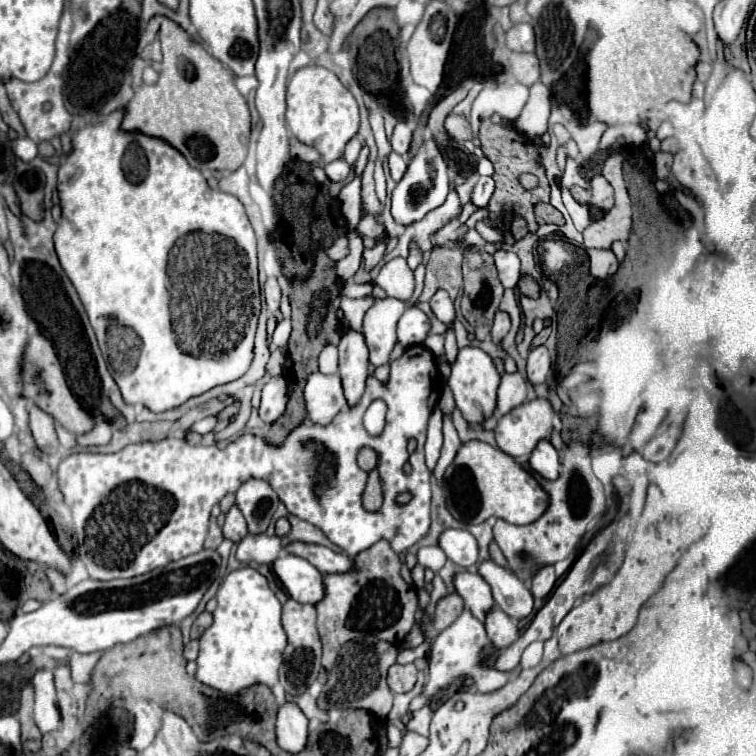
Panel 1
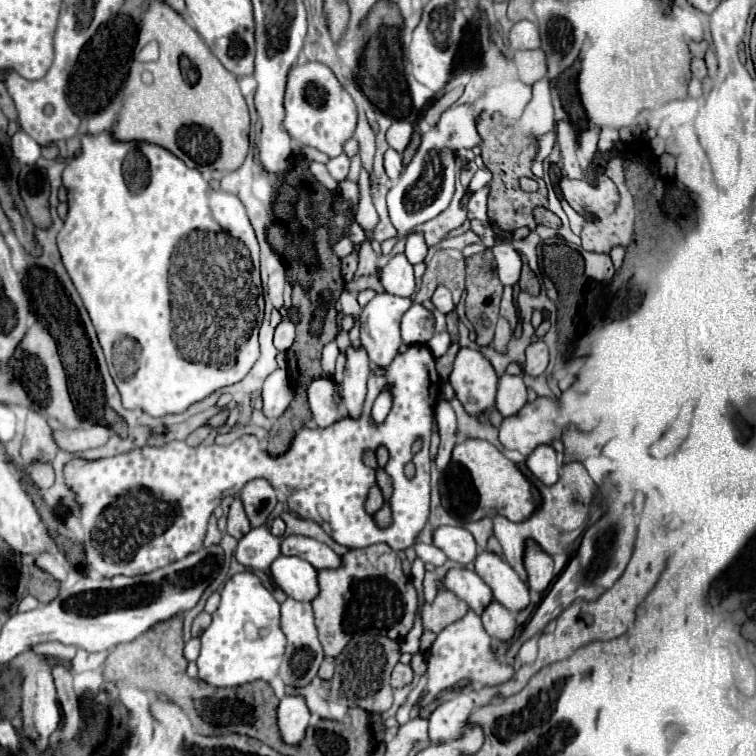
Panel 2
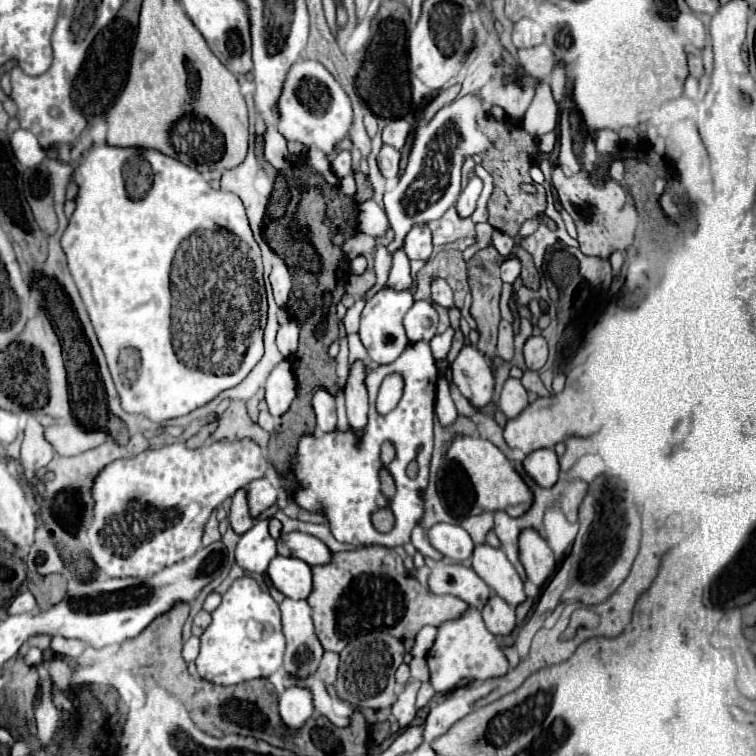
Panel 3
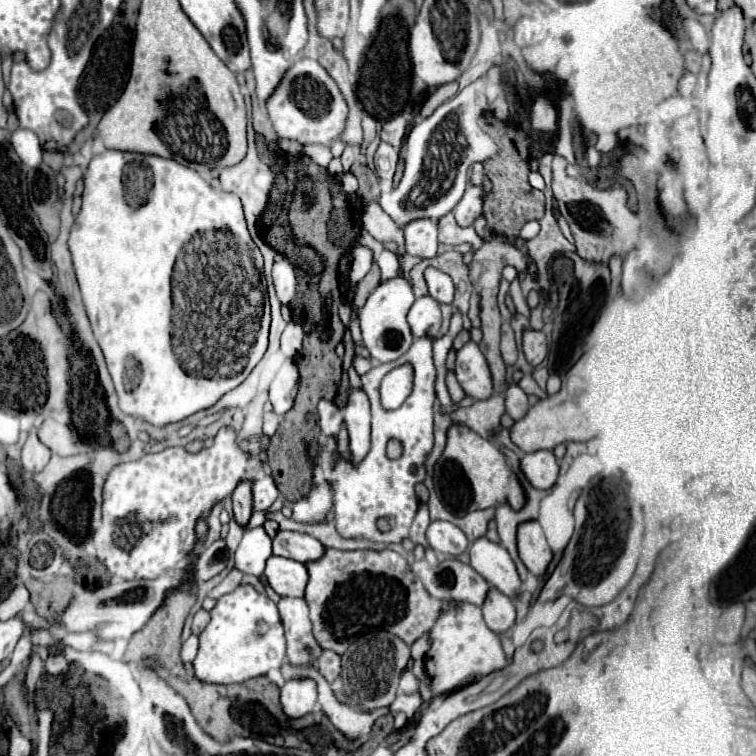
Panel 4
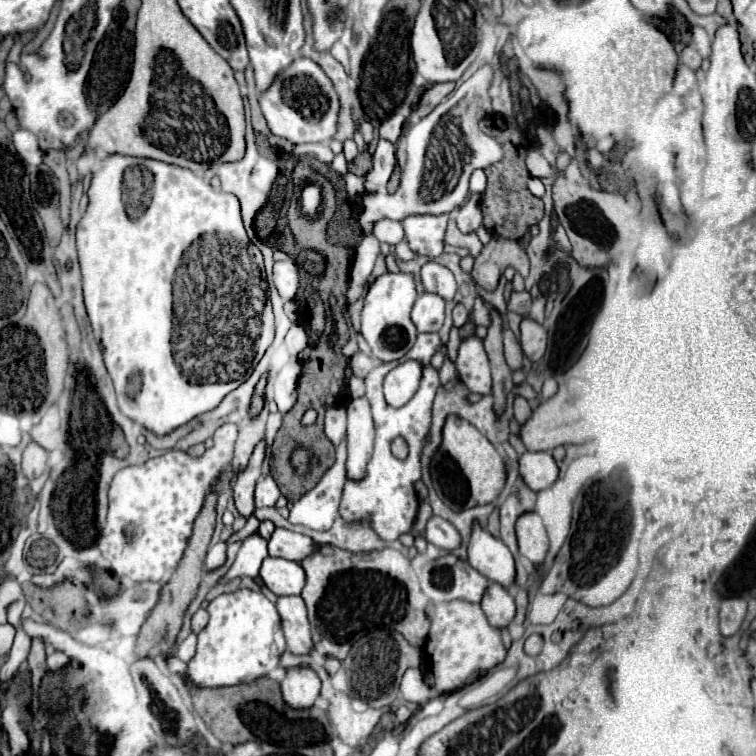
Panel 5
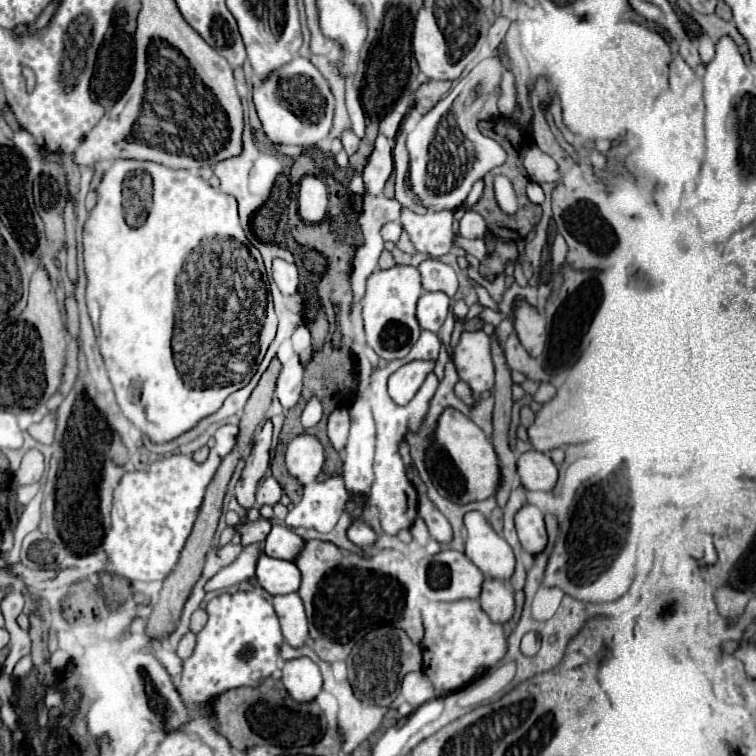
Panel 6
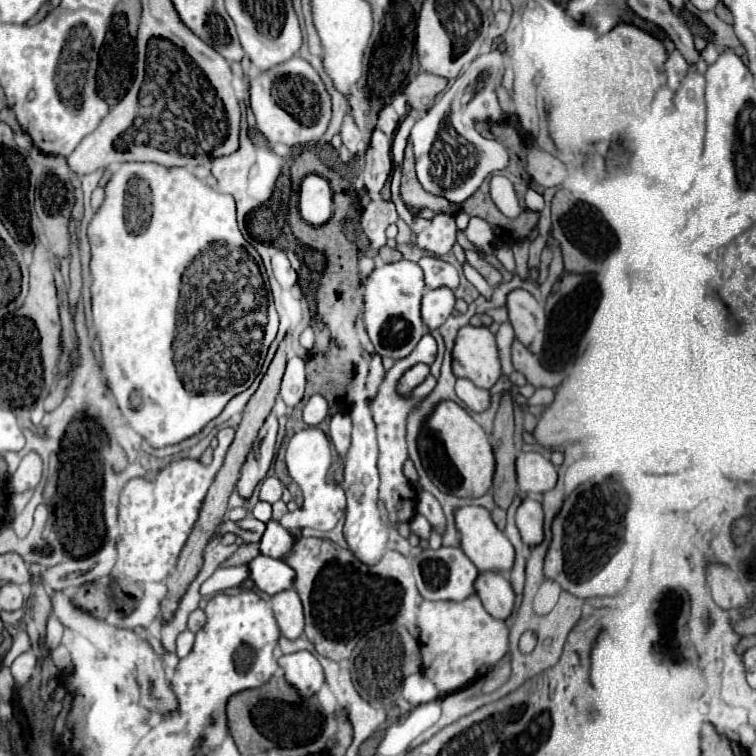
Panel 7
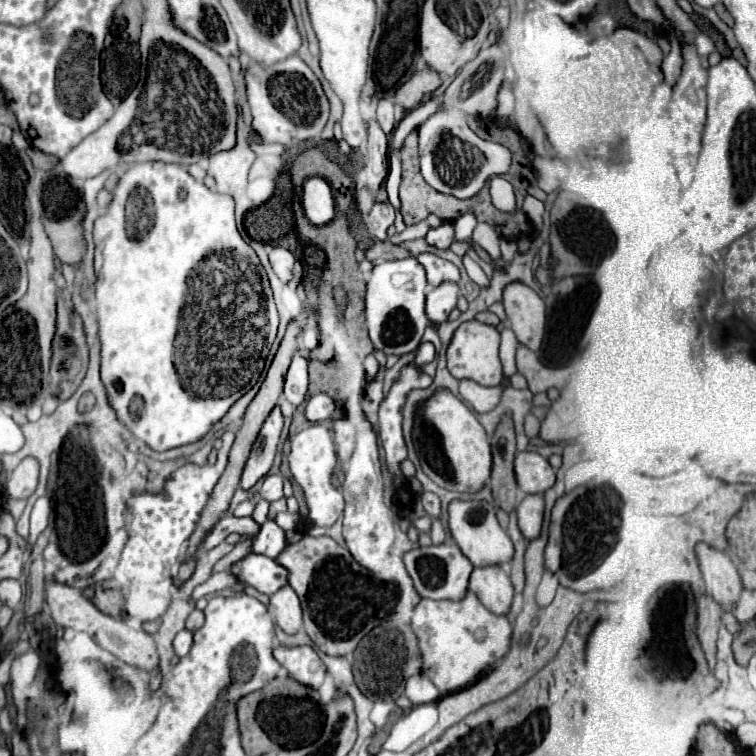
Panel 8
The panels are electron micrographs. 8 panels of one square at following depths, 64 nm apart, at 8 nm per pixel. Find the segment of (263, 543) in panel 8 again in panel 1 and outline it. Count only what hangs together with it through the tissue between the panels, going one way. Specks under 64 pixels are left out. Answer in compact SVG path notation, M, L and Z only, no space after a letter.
M292 542L286 548L290 554L302 556L306 558L310 564L314 564L322 574L344 574L344 572L354 572L356 564L354 558L334 552L326 546L318 546L318 544L300 544L300 542Z

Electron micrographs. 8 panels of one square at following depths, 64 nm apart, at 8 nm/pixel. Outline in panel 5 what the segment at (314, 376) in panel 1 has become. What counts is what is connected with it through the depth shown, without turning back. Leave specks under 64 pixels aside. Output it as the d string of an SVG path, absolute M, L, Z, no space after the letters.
M328 406L326 408L324 434L334 446L338 446L338 442L346 436L346 410L342 406Z

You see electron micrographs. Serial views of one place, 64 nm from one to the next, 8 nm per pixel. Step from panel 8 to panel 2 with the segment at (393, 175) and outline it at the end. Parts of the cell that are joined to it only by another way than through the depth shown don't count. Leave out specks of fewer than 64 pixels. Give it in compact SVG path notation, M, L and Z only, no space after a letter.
M418 232L410 234L408 240L406 240L406 252L404 252L406 258L408 258L408 262L410 262L410 264L422 262L422 260L426 258L426 252L428 252L428 246L424 244L422 234L418 234Z

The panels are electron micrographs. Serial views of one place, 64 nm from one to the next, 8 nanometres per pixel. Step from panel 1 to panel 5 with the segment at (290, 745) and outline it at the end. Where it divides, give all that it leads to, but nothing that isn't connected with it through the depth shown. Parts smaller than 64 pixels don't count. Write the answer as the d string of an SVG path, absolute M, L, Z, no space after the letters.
M290 668L282 682L282 698L294 710L308 710L320 694L320 678L310 668Z

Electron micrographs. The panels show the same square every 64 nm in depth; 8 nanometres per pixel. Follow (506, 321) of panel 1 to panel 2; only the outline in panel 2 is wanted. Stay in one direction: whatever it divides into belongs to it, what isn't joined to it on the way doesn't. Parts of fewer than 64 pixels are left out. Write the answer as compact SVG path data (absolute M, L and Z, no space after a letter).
M498 318L498 324L496 324L496 332L494 332L494 340L492 340L492 346L498 350L498 352L504 352L506 350L506 344L510 340L510 324L506 318Z

